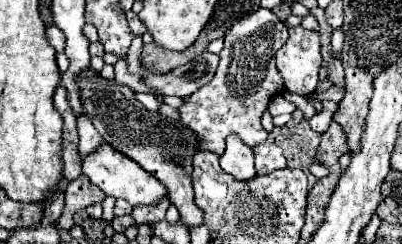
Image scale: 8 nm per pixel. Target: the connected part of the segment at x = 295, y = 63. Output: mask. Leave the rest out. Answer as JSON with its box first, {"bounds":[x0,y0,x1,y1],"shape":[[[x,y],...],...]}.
{"bounds":[275,25,321,95],"shape":[[[301,25],[289,29],[289,39],[287,43],[277,51],[275,59],[277,59],[277,69],[283,75],[285,81],[285,89],[297,95],[311,95],[319,83],[317,75],[321,69],[321,45],[319,45],[319,33],[317,31],[307,31]]]}

